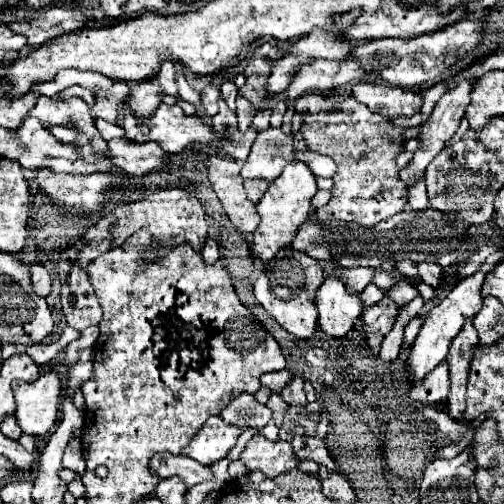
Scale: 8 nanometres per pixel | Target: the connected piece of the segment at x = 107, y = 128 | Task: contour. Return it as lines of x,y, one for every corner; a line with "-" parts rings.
95,120
95,126
99,130
99,134
103,136
103,140
113,140
113,138
123,138
125,136
125,130
119,126
119,124
109,124
105,120

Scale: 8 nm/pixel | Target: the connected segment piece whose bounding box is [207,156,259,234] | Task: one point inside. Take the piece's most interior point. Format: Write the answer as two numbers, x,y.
224,176

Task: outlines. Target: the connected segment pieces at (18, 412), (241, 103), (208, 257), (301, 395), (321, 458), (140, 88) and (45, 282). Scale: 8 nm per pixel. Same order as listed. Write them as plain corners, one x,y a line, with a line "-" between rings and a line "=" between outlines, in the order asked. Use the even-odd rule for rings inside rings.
43,374
33,384
15,382
15,418
25,434
45,436
57,422
61,380
57,374
=
237,96
237,120
239,120
239,132
245,132
249,128
249,124
253,122
255,116
255,108
251,106
251,102
247,102
247,98
=
207,240
205,242
205,248
203,248
203,252
201,252
201,256
205,258
205,262
207,264
215,264
217,260
219,260
219,244
215,242
215,240
=
295,376
293,382
289,382
287,388
281,392
281,396
285,398
285,402
289,406
305,406
307,398
305,398
305,390
303,390
303,378
=
297,436
291,442
293,452
297,454
299,460
313,460
317,464
327,466
329,470
335,470
335,462
329,456
329,450
325,448
325,442
315,436
=
139,82
131,86
129,108
141,122
149,122
161,102
161,90
153,82
=
29,264
27,268
29,268
29,272
31,272
33,292
39,294
39,296
47,296
49,290
51,290
51,276
49,276
49,272
45,270
45,266
43,266
43,264

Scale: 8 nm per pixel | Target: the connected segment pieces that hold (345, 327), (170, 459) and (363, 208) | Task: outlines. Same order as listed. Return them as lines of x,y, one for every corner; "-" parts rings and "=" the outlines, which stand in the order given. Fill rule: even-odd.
331,270
323,284
319,286
317,290
317,296
315,296
315,306
319,310
319,328
323,328
323,332
327,332
329,336
345,336
353,326
355,326
355,320
359,318
361,310
363,310
363,302
361,302
361,294
351,294
347,290
347,286
343,284
343,280
337,276
337,270
=
159,452
151,458
151,470
159,474
159,478
171,478
179,476
187,488
193,488
205,480
213,478
209,464
193,462
191,458
183,454
171,454
171,452
=
347,98
337,102
337,112
333,114
321,112
305,116
301,132
311,150
331,156
337,164
331,200
315,212
321,220
335,218
361,226
375,226
407,208
407,188
399,182
399,168
395,164
395,156
403,150
403,128
393,126
391,118
383,118
367,110
367,106
355,98

